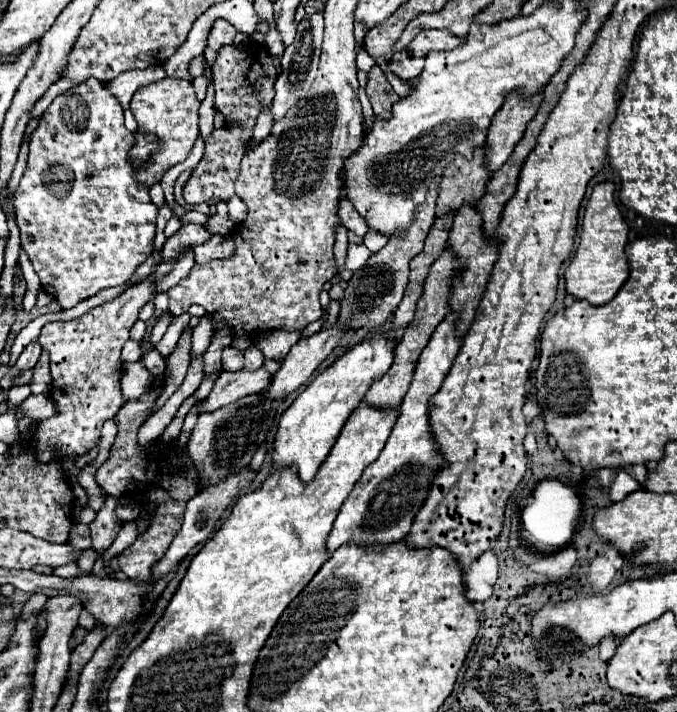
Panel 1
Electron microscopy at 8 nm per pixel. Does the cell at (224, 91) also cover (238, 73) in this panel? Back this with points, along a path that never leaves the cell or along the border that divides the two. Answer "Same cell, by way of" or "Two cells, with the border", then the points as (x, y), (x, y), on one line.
Same cell, by way of (233, 82)

